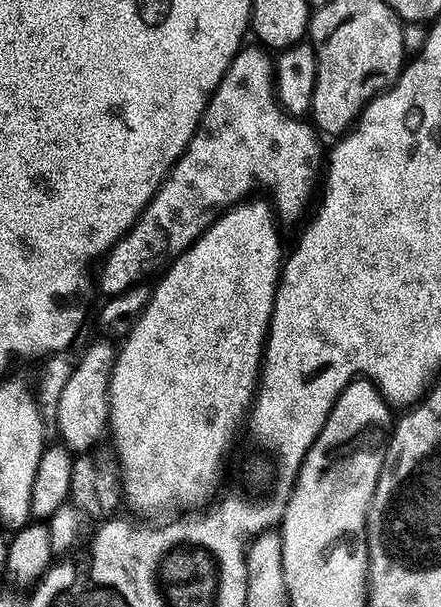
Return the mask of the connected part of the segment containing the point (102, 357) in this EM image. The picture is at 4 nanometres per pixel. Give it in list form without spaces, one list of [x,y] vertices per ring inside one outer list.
[[[99,339],[96,345],[88,344],[82,350],[83,358],[74,362],[68,382],[65,383],[64,390],[61,391],[61,397],[57,403],[56,427],[57,437],[62,444],[71,450],[72,454],[78,455],[98,446],[104,440],[105,434],[109,429],[109,398],[107,395],[107,383],[111,368],[115,366],[117,349],[110,340]]]

